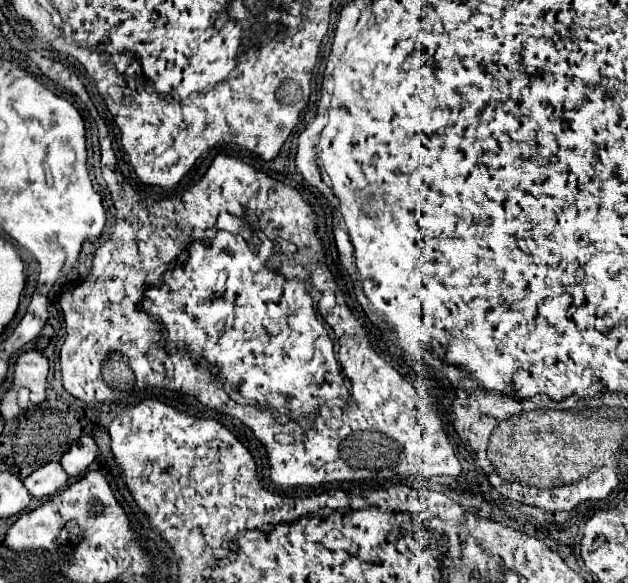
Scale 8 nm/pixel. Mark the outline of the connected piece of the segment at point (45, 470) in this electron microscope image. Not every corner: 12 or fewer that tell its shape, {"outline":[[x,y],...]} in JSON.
{"outline":[[57,461],[23,479],[37,499],[55,495],[69,475]]}

